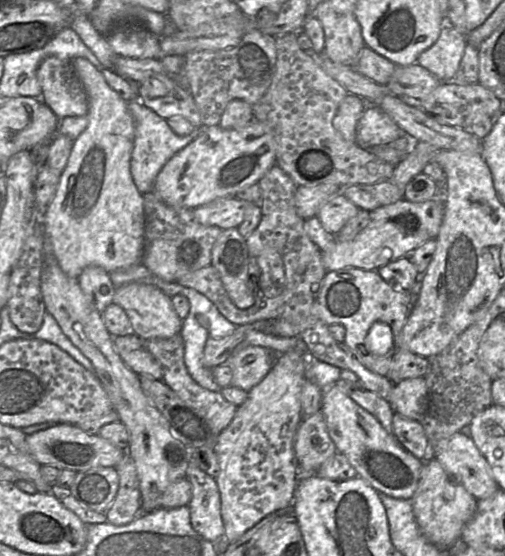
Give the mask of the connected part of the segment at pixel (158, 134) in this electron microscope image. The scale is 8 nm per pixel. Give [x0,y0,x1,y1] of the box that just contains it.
[128,100,204,194]

